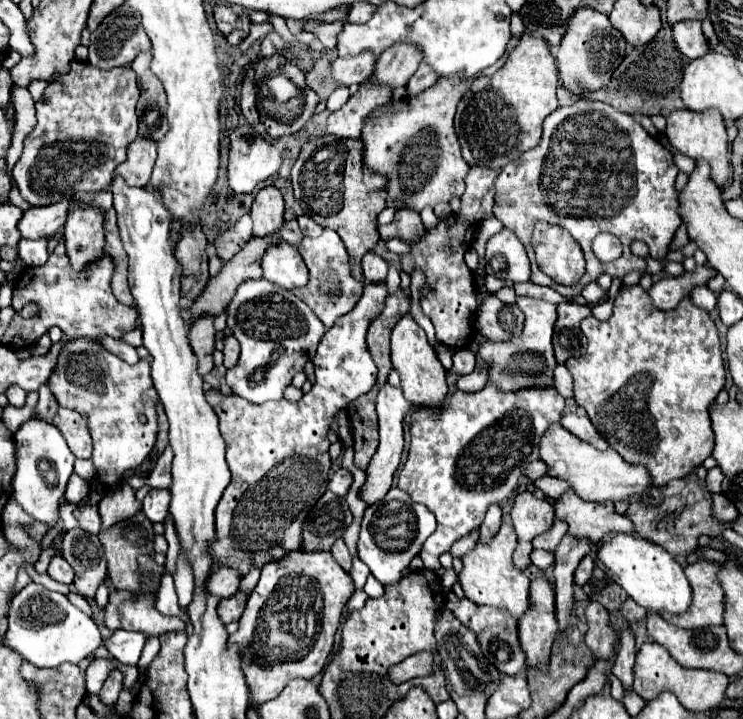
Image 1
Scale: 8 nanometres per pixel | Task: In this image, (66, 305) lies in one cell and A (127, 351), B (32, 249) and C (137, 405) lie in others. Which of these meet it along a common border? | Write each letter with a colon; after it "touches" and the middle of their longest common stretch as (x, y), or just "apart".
A: touches (108, 335)
B: touches (39, 265)
C: touches (82, 337)

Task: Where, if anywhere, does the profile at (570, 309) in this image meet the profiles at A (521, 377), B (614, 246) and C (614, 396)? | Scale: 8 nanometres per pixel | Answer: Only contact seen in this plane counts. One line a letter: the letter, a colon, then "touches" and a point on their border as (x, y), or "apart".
A: touches (552, 336)
B: apart
C: touches (585, 338)

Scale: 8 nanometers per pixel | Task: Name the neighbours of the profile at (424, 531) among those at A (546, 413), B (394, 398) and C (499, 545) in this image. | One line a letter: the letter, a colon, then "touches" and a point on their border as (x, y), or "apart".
A: touches (427, 508)
B: touches (382, 498)
C: apart

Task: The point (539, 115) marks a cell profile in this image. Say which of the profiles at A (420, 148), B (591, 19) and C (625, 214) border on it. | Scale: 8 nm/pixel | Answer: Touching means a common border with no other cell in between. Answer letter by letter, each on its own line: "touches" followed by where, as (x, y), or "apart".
A: touches (455, 129)
B: touches (557, 68)
C: touches (539, 141)

